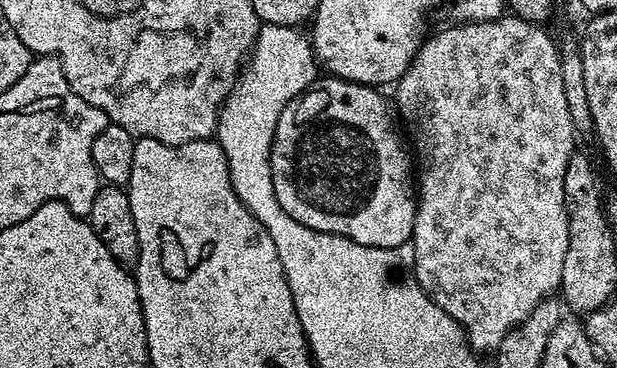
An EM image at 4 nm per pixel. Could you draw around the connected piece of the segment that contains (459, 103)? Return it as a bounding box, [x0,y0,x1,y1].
[396,16,576,352]

